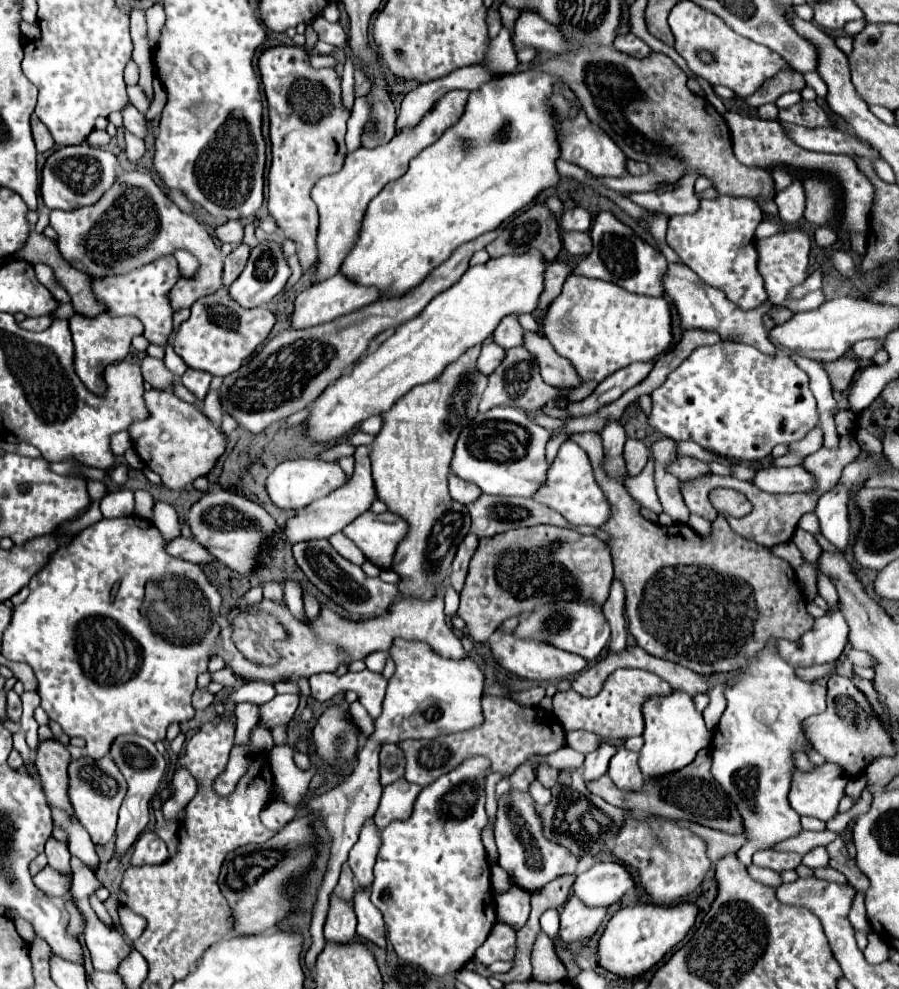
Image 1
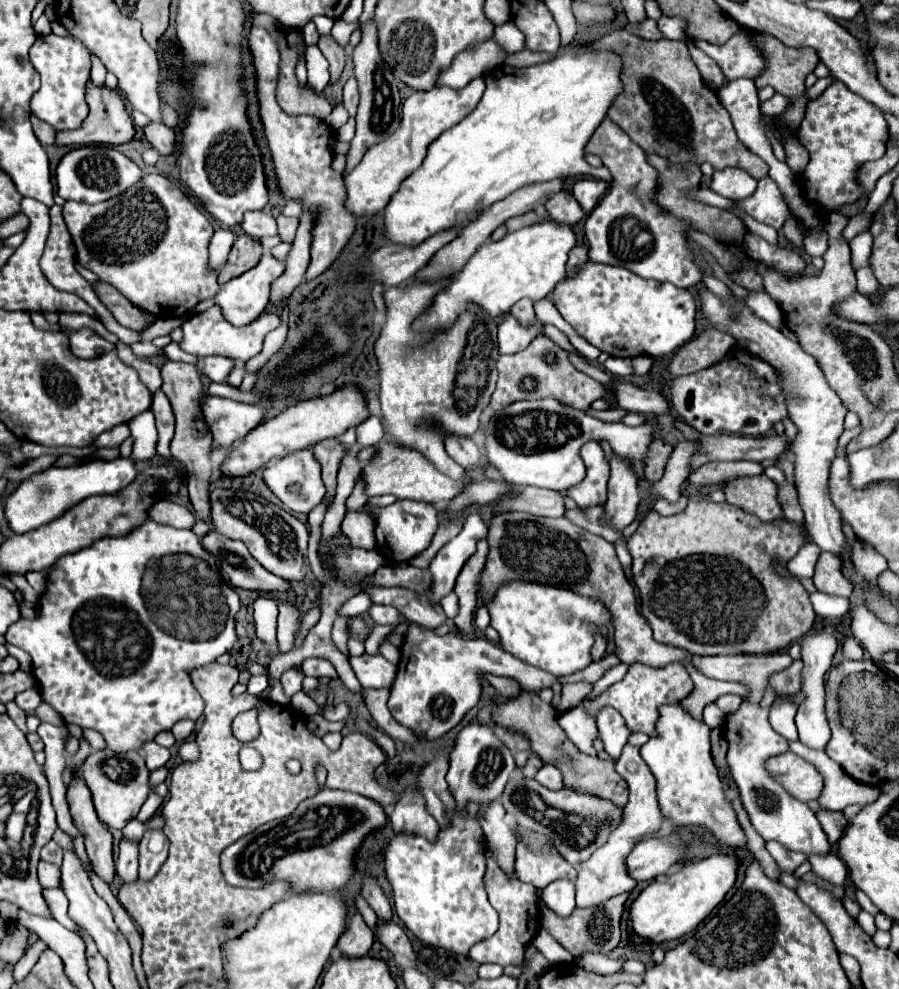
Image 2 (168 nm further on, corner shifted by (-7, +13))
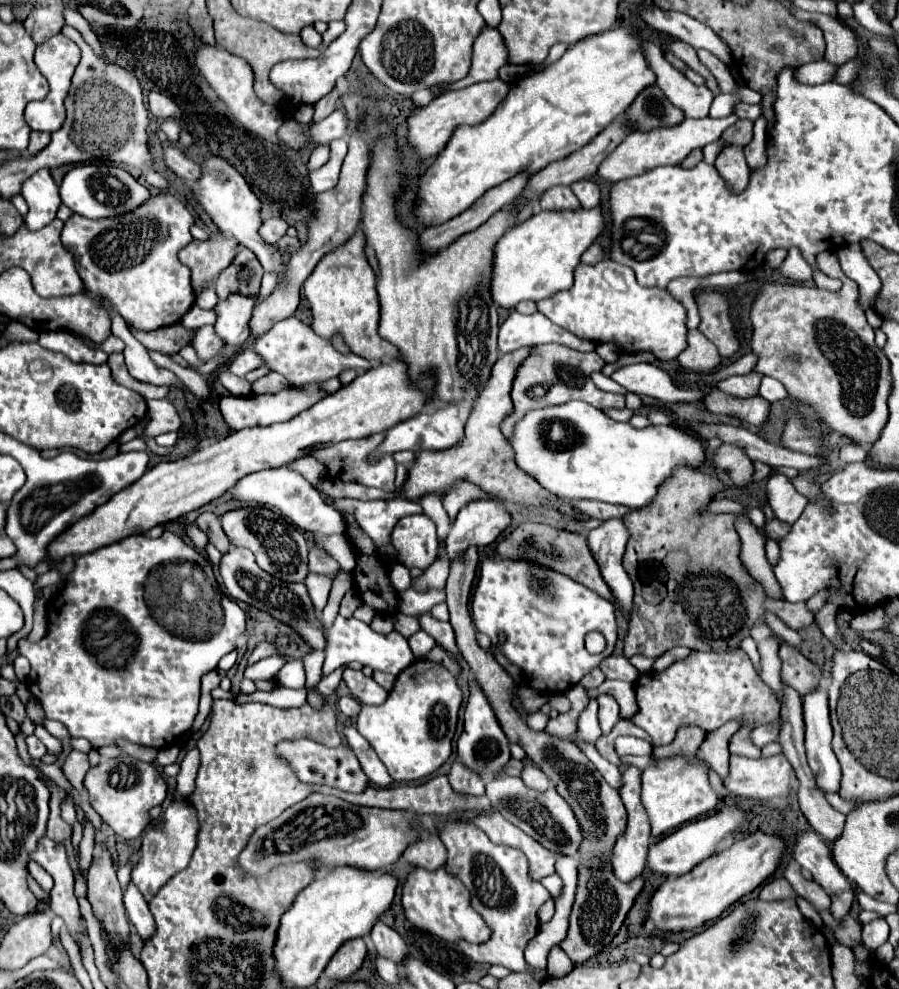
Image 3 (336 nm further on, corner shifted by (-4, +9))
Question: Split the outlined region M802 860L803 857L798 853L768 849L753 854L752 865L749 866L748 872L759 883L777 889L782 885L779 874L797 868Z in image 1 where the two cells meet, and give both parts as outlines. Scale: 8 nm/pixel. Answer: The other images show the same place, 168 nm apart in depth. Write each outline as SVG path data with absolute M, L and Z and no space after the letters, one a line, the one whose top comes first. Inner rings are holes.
M768 849L753 854L752 864L776 871L777 874L797 868L803 857L798 853L781 852Z
M752 864L748 868L748 872L749 875L753 877L753 879L769 887L773 887L773 889L777 889L777 887L780 887L780 885L782 885L781 875L777 874L776 871Z

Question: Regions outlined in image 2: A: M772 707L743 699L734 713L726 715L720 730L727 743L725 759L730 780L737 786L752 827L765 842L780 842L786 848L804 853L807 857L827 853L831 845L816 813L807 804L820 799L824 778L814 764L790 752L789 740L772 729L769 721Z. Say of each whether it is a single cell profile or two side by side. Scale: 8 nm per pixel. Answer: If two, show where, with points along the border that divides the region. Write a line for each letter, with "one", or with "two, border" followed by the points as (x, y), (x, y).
A: two, border (788, 751), (785, 750), (770, 757), (764, 763), (764, 767), (794, 797), (806, 803)

